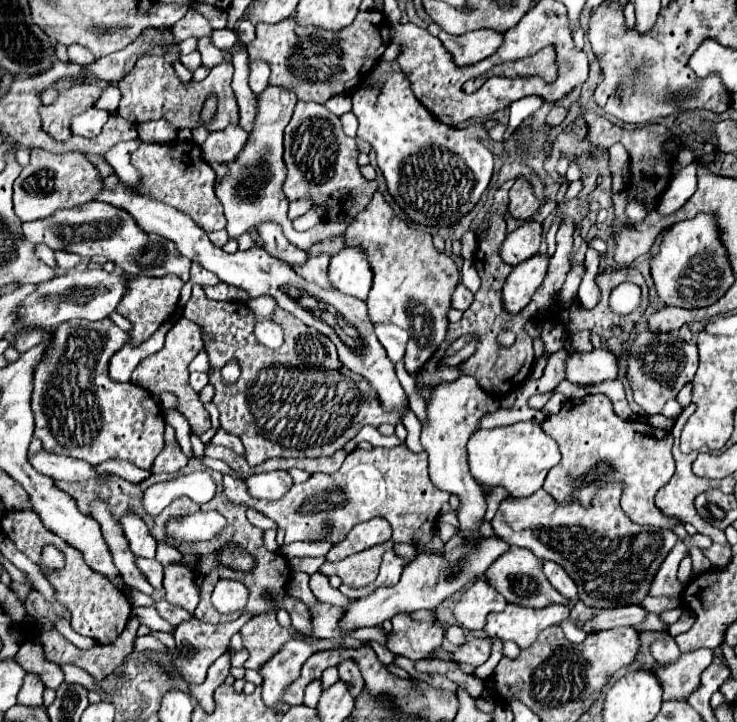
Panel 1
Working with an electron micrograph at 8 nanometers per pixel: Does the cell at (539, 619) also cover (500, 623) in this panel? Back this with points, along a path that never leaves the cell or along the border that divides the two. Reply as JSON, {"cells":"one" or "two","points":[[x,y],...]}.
{"cells":"one","points":[[518,627]]}

